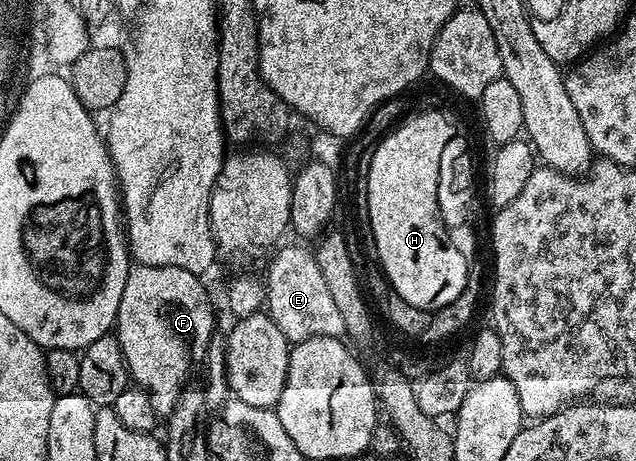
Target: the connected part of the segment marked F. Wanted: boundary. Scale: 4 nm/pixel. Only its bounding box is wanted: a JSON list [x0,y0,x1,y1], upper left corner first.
[115,265,214,416]

